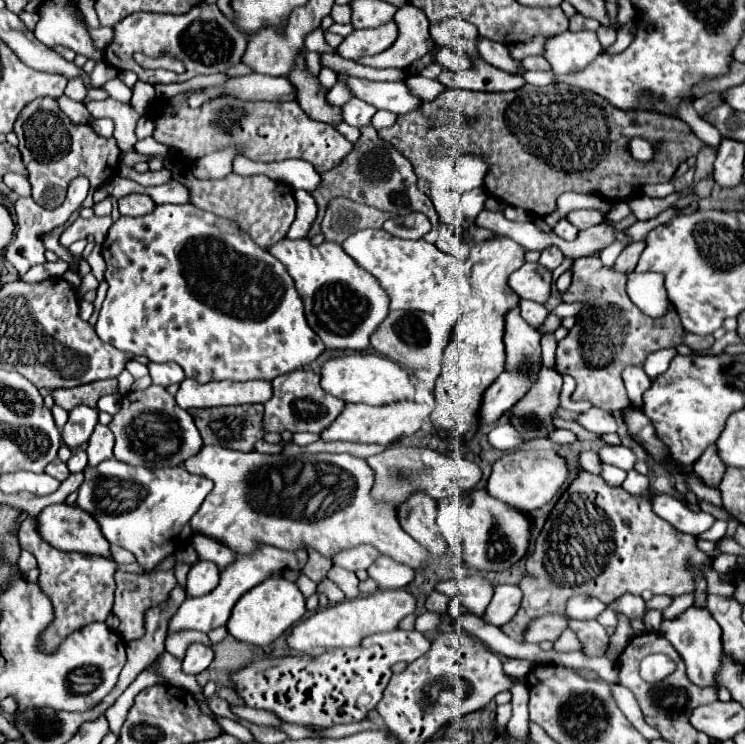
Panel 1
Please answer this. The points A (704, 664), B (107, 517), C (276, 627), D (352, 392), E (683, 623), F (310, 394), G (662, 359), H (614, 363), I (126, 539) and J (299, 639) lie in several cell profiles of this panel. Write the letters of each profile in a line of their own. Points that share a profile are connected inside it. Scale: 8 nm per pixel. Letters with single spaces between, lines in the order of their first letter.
A E
B I
C
D
F
G
H
J

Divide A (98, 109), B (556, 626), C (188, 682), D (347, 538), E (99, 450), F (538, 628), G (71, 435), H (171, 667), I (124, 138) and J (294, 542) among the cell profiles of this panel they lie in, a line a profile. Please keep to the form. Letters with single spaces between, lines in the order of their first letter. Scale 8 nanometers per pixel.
A I
B F
C H
D J
E
G

